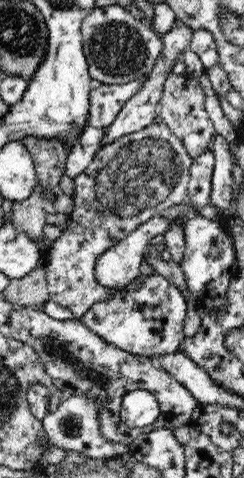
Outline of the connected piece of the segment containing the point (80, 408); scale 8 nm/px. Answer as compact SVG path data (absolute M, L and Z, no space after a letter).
M73 395L66 400L63 399L55 413L49 412L41 420L48 440L61 449L76 451L89 456L91 459L113 458L129 451L129 443L113 443L102 436L101 430L99 430L99 423L101 423L99 422L99 411L101 408L100 401L89 399L84 395Z

